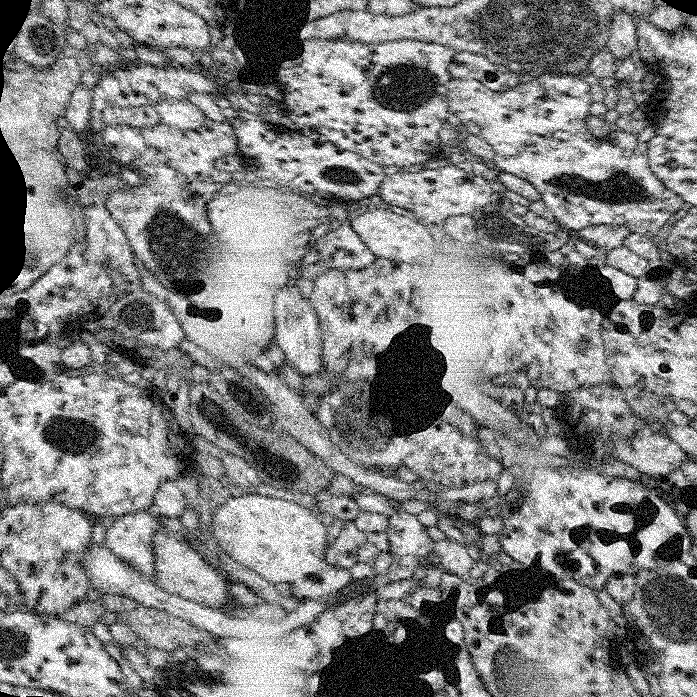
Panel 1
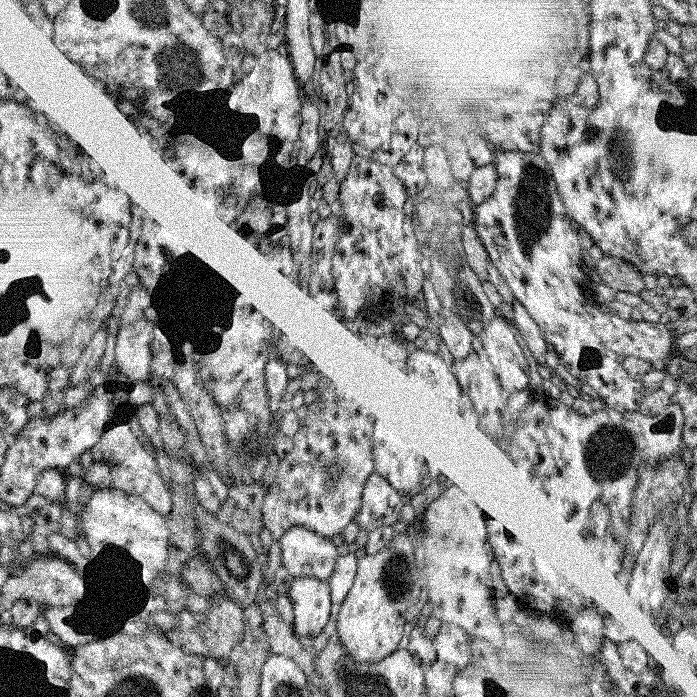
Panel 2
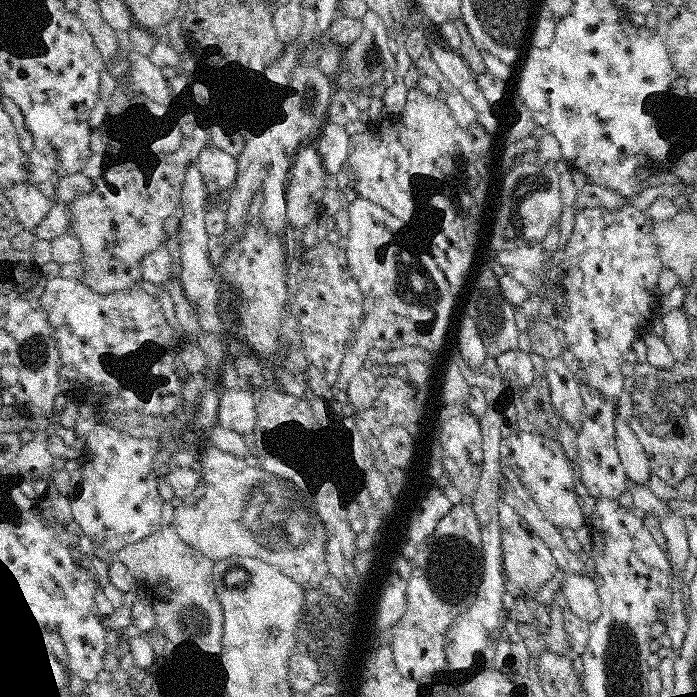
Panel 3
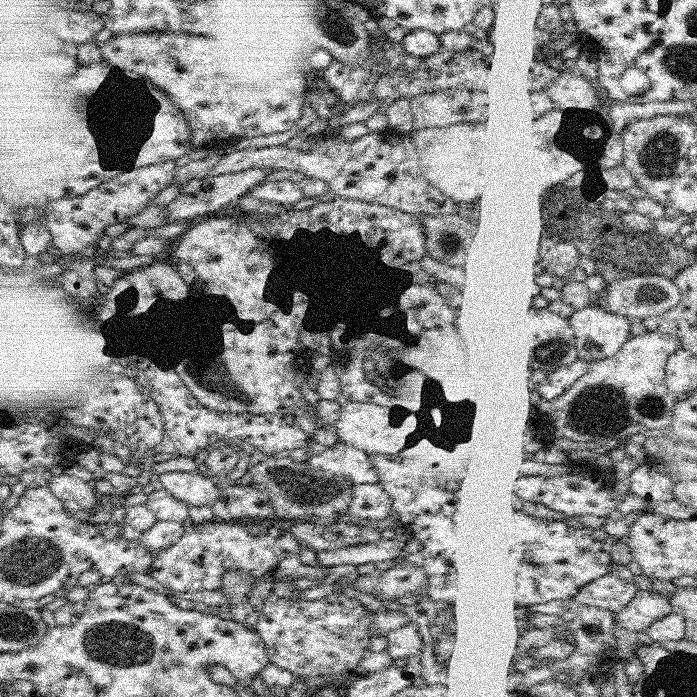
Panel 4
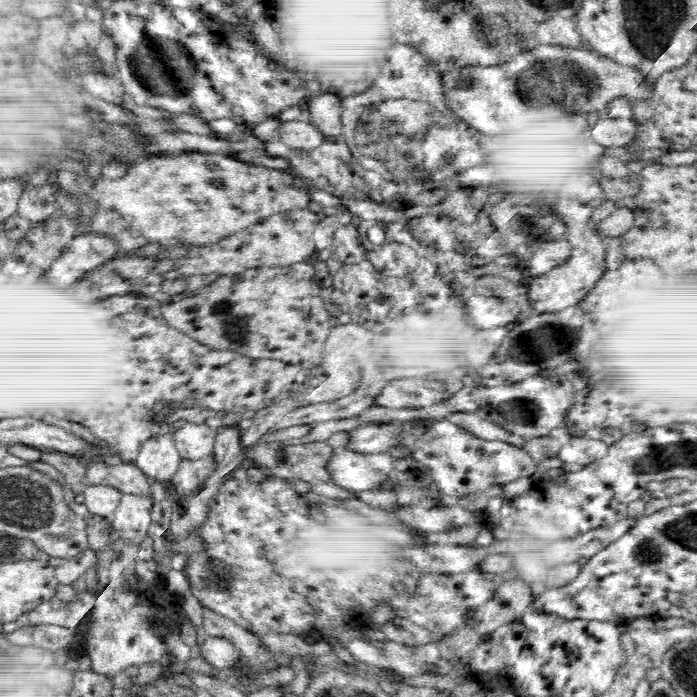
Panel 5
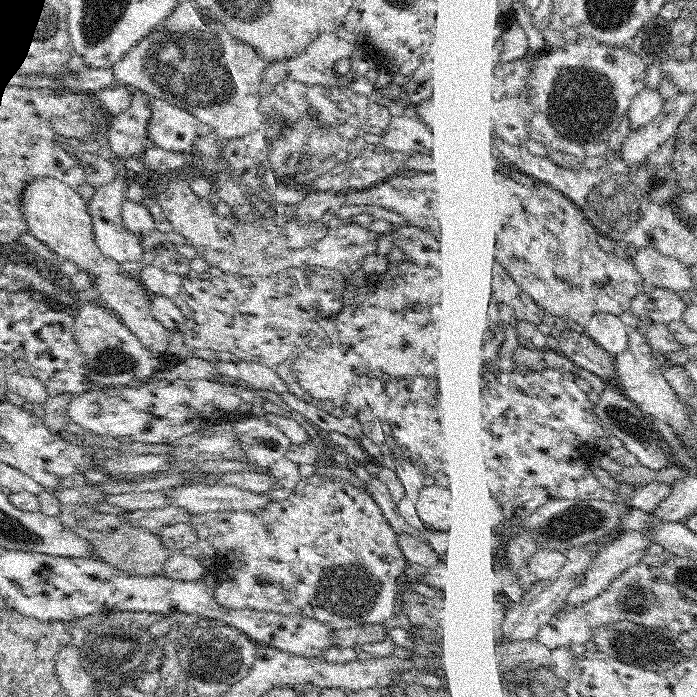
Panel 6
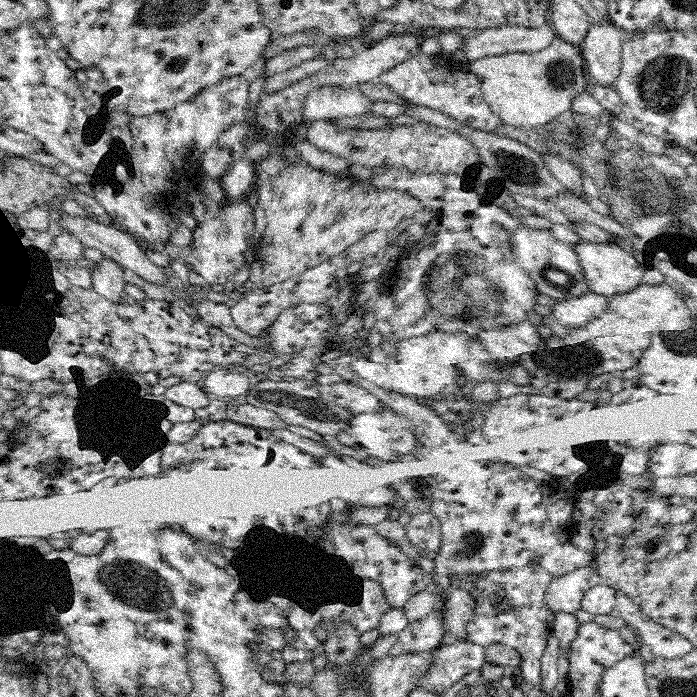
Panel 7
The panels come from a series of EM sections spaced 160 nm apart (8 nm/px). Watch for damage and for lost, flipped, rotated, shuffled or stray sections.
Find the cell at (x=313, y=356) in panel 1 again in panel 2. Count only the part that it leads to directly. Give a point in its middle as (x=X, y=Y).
(x=303, y=553)

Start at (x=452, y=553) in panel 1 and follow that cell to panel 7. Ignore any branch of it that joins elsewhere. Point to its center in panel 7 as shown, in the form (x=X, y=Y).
(x=344, y=104)

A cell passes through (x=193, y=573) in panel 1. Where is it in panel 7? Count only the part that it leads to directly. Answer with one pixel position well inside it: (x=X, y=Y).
(x=570, y=22)

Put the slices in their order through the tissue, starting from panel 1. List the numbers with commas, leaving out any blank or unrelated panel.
1, 2, 7, 4, 3, 5, 6

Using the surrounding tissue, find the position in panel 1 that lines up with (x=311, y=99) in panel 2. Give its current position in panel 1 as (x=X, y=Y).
(x=633, y=455)

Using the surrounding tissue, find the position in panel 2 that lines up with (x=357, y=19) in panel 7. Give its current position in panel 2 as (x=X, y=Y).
(x=61, y=389)

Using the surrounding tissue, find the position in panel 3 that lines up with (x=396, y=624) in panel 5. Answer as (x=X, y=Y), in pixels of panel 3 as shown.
(x=656, y=366)

